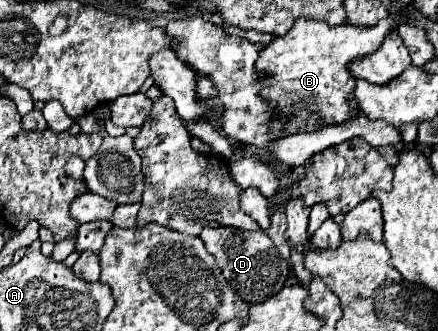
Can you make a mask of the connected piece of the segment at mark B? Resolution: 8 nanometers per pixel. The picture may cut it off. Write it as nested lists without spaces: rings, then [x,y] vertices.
[[[388,16],[374,28],[358,28],[350,24],[328,26],[326,22],[298,18],[288,34],[274,38],[266,48],[262,48],[260,58],[256,60],[256,70],[264,82],[264,88],[260,90],[262,96],[268,104],[274,104],[274,112],[270,114],[276,114],[276,118],[268,122],[270,136],[294,136],[314,132],[318,126],[340,126],[356,120],[362,112],[348,106],[354,78],[346,72],[346,64],[374,52],[382,44],[386,30],[396,28],[398,22],[398,16]]]

